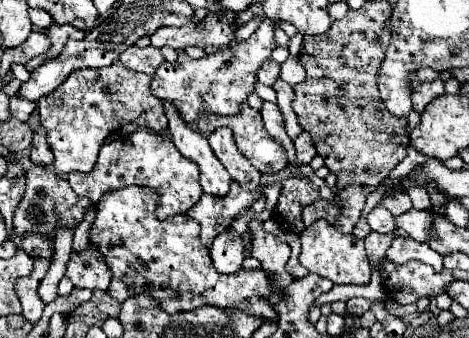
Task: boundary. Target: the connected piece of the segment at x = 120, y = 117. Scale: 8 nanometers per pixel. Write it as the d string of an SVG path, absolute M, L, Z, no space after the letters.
M120 61L102 69L80 69L50 95L38 101L40 123L46 129L50 149L54 153L54 167L66 175L70 171L90 173L96 165L96 157L108 133L122 129L128 123L138 123L156 133L168 127L162 101L150 93L152 77L146 73L134 73Z

